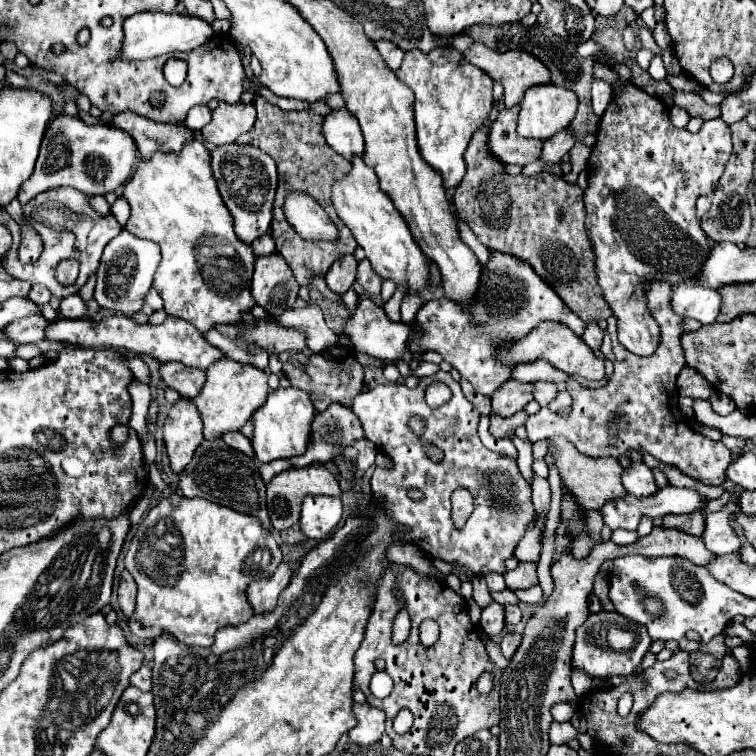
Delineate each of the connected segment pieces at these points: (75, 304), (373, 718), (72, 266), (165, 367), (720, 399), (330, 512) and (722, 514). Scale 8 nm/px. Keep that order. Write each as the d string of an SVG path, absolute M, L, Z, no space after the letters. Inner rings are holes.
M71 294L71 296L61 300L59 312L61 312L63 318L85 318L87 316L87 306L81 300L79 294Z
M367 702L353 704L353 714L357 718L357 726L349 732L349 738L361 746L379 742L385 732L385 714L377 708L371 708Z
M75 259L65 260L64 264L58 265L56 268L56 276L59 277L59 282L63 285L73 284L79 273L79 262Z
M181 362L161 364L161 378L169 388L175 388L181 396L195 398L205 382L205 372L199 368L183 366Z
M715 393L709 401L713 410L721 416L727 416L736 409L733 400L725 394Z
M307 496L301 510L301 532L307 538L323 540L333 532L341 520L341 498L333 496Z
M729 500L727 506L719 512L709 512L705 516L705 530L701 534L701 540L705 548L713 554L729 554L729 552L739 552L741 544L737 534L733 532L729 524L729 515L737 511L737 502Z

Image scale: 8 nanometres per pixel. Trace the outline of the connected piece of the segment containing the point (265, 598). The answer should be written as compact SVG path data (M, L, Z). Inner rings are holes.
M283 560L277 566L273 576L251 582L251 586L247 588L247 598L249 598L255 614L261 614L261 612L267 612L267 610L275 608L275 602L277 602L281 590L287 588L291 576L293 576L293 570L291 570L289 562Z

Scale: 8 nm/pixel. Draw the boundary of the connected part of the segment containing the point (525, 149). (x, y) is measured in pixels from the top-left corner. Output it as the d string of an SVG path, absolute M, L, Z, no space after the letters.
M519 104L513 108L501 108L497 118L489 124L487 148L493 158L501 164L519 164L525 166L539 158L539 146L543 142L521 138L515 132L515 122L519 114Z

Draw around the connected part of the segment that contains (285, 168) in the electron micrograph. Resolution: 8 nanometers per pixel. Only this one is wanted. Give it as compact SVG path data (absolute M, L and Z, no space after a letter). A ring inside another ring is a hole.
M257 96L255 98L255 108L257 108L257 120L255 120L255 126L247 132L247 134L243 134L243 136L239 136L235 142L237 144L251 144L251 146L255 146L255 148L259 148L259 150L263 150L265 154L269 154L273 160L275 160L275 164L277 164L277 170L279 170L279 186L277 186L277 196L275 196L275 210L273 210L273 224L271 224L271 230L273 230L273 240L277 242L277 252L289 262L289 258L291 256L303 256L301 260L297 260L297 262L293 262L293 274L297 276L297 280L303 284L303 286L307 286L307 280L309 280L309 270L313 268L313 266L319 266L319 272L325 272L327 268L329 268L329 264L331 262L335 262L335 256L341 256L343 252L347 254L351 254L355 248L357 248L357 244L355 244L355 240L351 238L351 232L347 230L347 226L343 224L337 213L335 208L331 206L331 200L327 198L327 194L329 194L329 190L331 190L331 182L335 182L335 178L341 178L349 168L351 168L351 162L347 162L343 156L339 156L339 154L335 154L329 146L327 146L327 142L325 142L325 138L323 138L323 134L321 134L321 130L319 130L319 124L323 122L323 116L319 116L319 114L313 114L313 112L285 112L285 110L281 110L279 106L273 106L273 104L269 104L263 96ZM291 192L303 192L303 194L309 194L309 196L321 196L321 208L327 212L327 216L333 220L333 224L337 226L337 230L339 230L339 240L337 242L323 242L321 240L321 248L319 248L319 252L321 252L321 262L307 262L307 256L309 256L309 244L307 244L307 240L303 240L303 238L299 238L297 236L297 232L293 230L293 226L285 220L285 212L283 212L283 204L285 204L285 198L287 198L287 194L291 194ZM299 246L303 246L303 248L307 248L307 254L301 254L301 250L299 250L299 254L297 254L297 248Z

